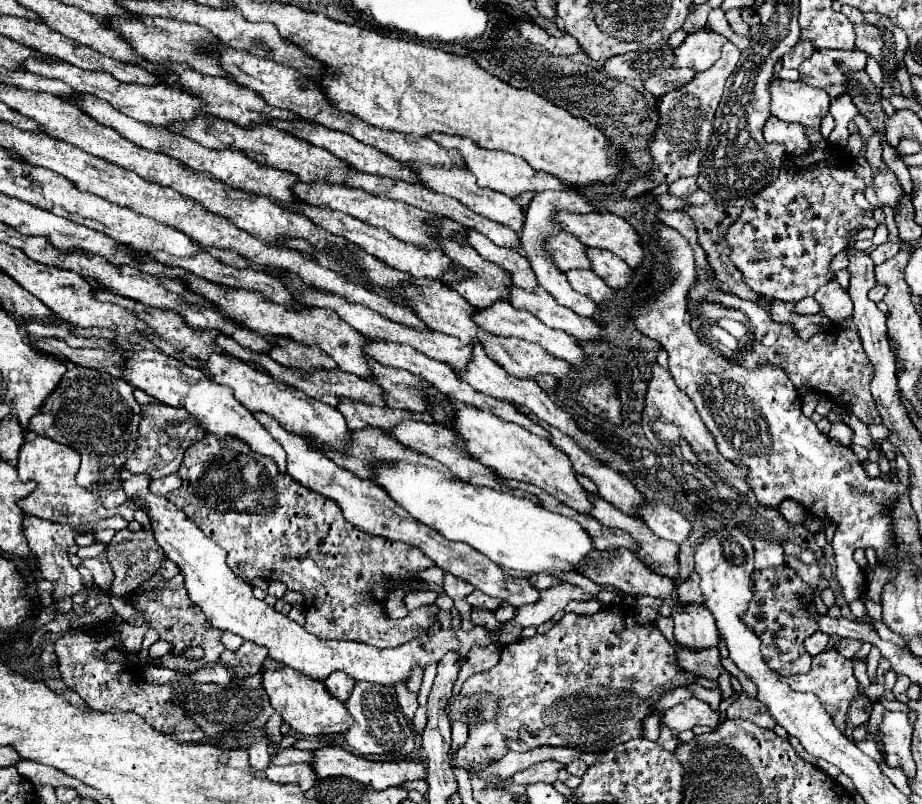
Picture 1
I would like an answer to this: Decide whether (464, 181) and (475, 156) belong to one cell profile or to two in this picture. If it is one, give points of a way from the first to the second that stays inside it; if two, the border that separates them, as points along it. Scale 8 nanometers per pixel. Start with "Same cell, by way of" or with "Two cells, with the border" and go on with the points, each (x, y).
Two cells, with the border (467, 168), (476, 177), (479, 187), (499, 191), (499, 193), (504, 193), (507, 197), (514, 200)

